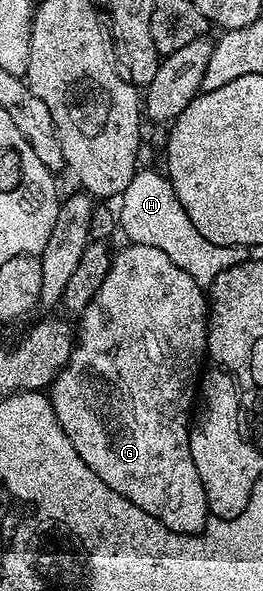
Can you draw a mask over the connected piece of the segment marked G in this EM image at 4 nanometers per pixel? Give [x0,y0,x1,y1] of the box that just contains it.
[50,243,210,533]

